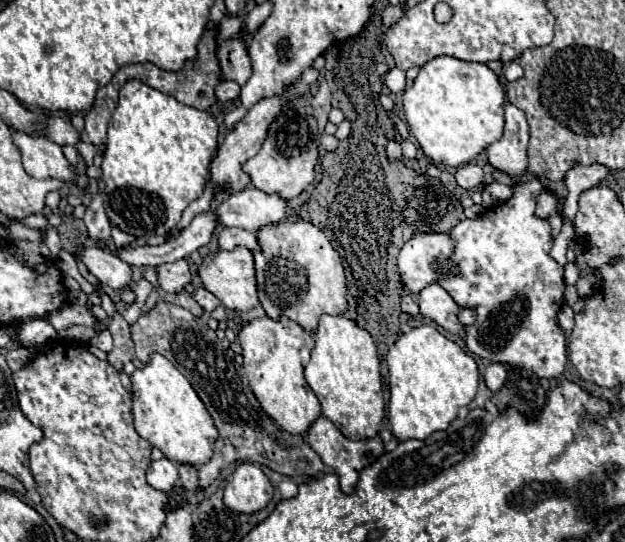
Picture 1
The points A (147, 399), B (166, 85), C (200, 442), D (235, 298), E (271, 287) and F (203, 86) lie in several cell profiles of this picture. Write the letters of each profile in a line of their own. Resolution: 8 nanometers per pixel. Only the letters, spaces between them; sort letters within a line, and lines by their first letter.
A C
B F
D
E

